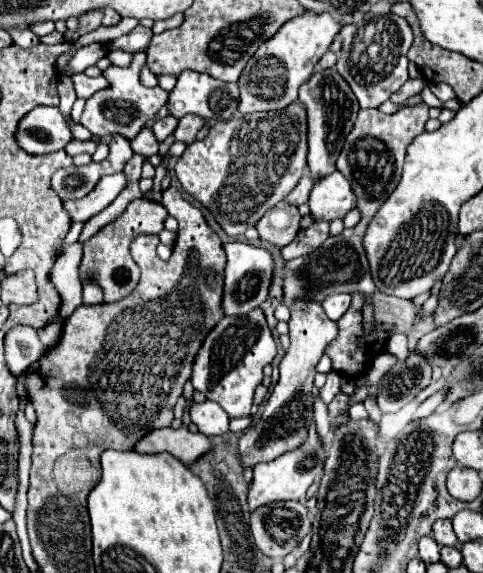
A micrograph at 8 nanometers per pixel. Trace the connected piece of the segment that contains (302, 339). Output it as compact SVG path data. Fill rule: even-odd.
M304 298L290 306L290 348L280 362L280 380L274 386L260 420L248 428L238 440L238 458L244 468L254 468L258 462L272 462L280 454L294 450L306 438L306 424L314 420L312 414L312 390L316 364L324 354L324 348L336 338L336 322L332 322L318 302Z

